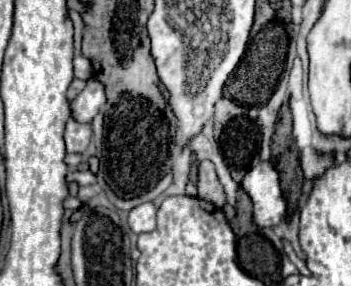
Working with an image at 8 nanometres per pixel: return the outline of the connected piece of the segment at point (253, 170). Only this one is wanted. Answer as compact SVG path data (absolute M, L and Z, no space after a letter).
M271 162L252 166L241 180L241 188L253 202L253 220L257 226L273 228L285 218L285 200L281 196L279 172Z

